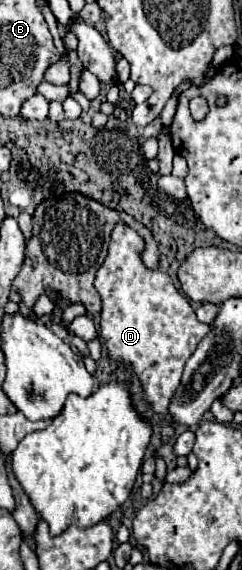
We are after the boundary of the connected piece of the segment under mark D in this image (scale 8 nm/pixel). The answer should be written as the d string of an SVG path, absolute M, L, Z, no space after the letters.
M118 223L112 231L108 255L106 255L104 263L100 265L96 279L94 279L94 287L102 299L100 337L104 339L110 359L126 363L128 369L138 375L138 379L142 383L144 401L148 401L156 413L166 413L170 399L180 383L184 363L188 361L188 357L194 353L198 343L208 335L208 331L212 327L206 323L200 323L196 319L196 313L194 313L188 297L176 289L176 285L168 273L148 269L142 263L142 257L140 257L142 251L144 251L144 239L126 223Z

